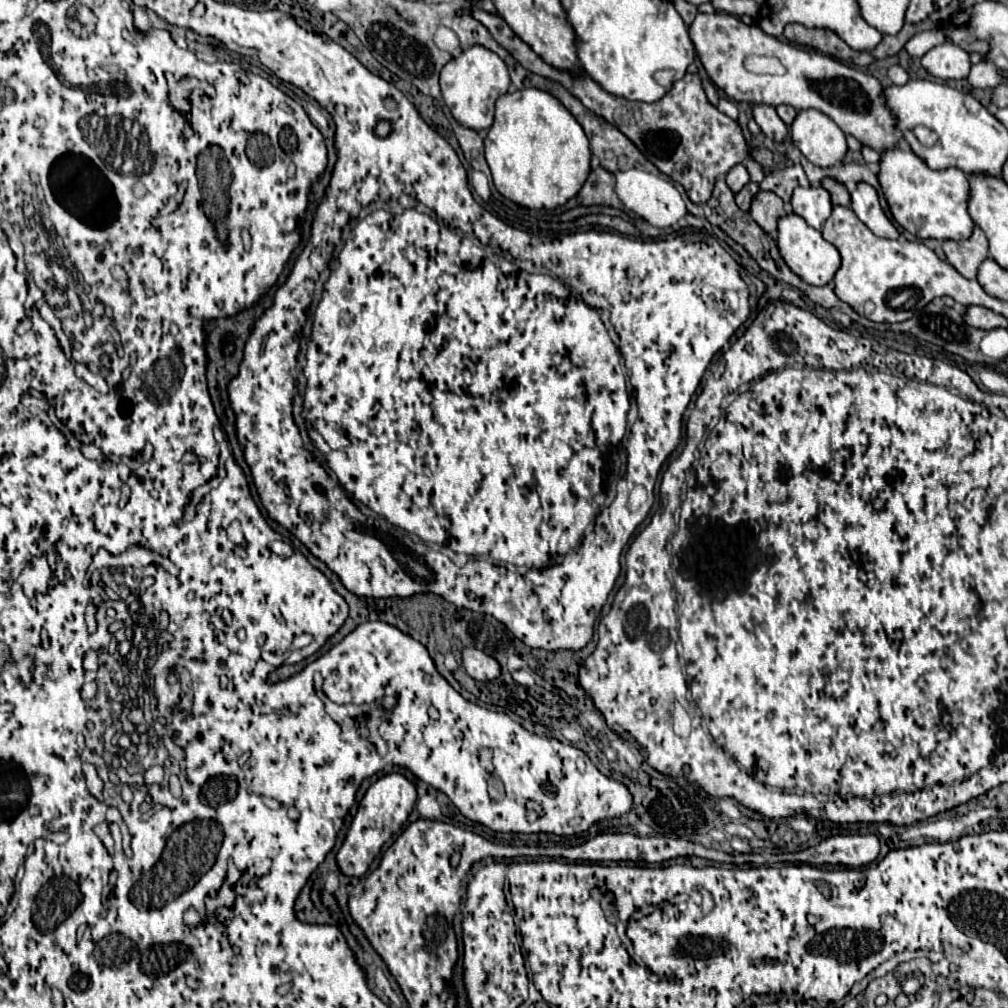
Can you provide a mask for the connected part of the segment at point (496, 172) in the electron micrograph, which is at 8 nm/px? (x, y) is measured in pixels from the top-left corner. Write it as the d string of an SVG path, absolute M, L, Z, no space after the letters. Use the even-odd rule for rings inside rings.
M539 88L503 94L495 106L495 122L485 138L485 158L495 188L511 202L541 210L557 208L573 198L589 176L589 140L571 112Z

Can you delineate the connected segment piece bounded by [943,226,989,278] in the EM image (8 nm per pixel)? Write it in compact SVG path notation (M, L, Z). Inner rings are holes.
M975 226L971 238L967 240L945 240L943 252L947 262L965 278L975 278L979 264L989 256L987 238L979 226Z

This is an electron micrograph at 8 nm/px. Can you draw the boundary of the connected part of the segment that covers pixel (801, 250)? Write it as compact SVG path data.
M787 214L779 220L779 230L777 230L777 246L779 252L783 256L783 260L787 262L787 266L807 284L811 286L827 286L829 282L833 282L839 266L841 266L841 256L837 252L837 248L827 242L819 230L811 228L801 216L797 214Z

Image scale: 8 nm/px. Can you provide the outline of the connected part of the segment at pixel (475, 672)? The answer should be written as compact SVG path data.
M477 648L463 650L461 658L463 658L463 668L475 680L495 680L499 676L499 664Z

